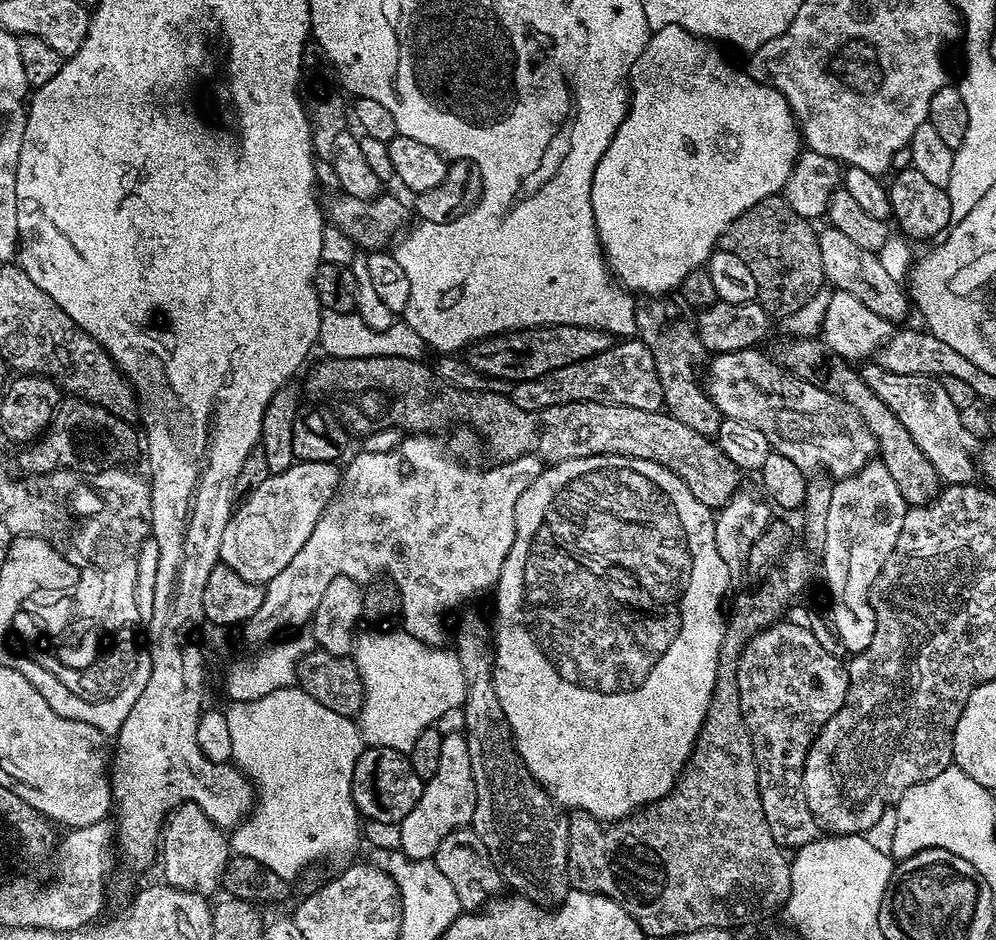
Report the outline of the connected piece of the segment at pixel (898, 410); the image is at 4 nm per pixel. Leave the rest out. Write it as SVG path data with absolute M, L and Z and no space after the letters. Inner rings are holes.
M868 362L864 366L858 372L860 379L909 431L910 438L929 460L939 479L945 485L973 483L978 476L978 440L970 434L970 430L966 430L966 426L962 426L960 410L950 402L941 381L935 376L894 374L876 362Z

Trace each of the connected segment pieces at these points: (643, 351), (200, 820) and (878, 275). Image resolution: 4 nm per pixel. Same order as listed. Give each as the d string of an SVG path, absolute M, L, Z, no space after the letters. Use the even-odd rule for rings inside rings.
M628 338L613 343L609 352L562 366L543 380L525 380L517 383L510 395L518 406L539 412L555 404L570 402L598 402L599 404L621 404L634 406L638 410L658 412L664 408L662 382L658 382L658 370L654 366L654 354L639 338Z
M185 802L179 808L170 813L162 829L162 860L164 856L163 883L170 888L177 888L183 892L196 892L198 895L208 898L215 888L221 887L224 871L230 859L230 840L221 829L207 818L206 814L198 806Z
M831 226L821 227L818 232L820 249L822 250L822 270L824 279L835 291L845 291L858 298L863 306L878 314L878 318L897 322L910 312L910 298L901 281L890 278L890 274L882 267L879 255L870 250L862 250L842 234L842 230Z

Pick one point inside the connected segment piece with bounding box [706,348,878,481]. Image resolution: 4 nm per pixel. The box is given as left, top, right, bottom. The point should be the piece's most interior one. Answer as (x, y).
(815, 430)

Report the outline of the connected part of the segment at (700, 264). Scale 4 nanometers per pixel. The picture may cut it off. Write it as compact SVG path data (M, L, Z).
M667 25L665 28L655 29L651 33L648 45L644 47L644 53L632 67L628 117L624 119L624 124L614 141L614 156L616 152L620 165L617 168L608 168L609 161L603 159L598 162L594 172L592 209L596 232L600 235L600 246L604 249L604 259L609 273L632 294L644 292L640 294L650 297L675 293L691 272L699 272L707 265L713 252L717 251L720 239L739 216L746 214L746 210L750 210L767 196L777 195L783 189L802 151L800 125L796 123L796 116L784 95L777 88L749 76L743 67L735 68L719 50L721 51L715 43L697 36L695 32L687 32L682 26Z

